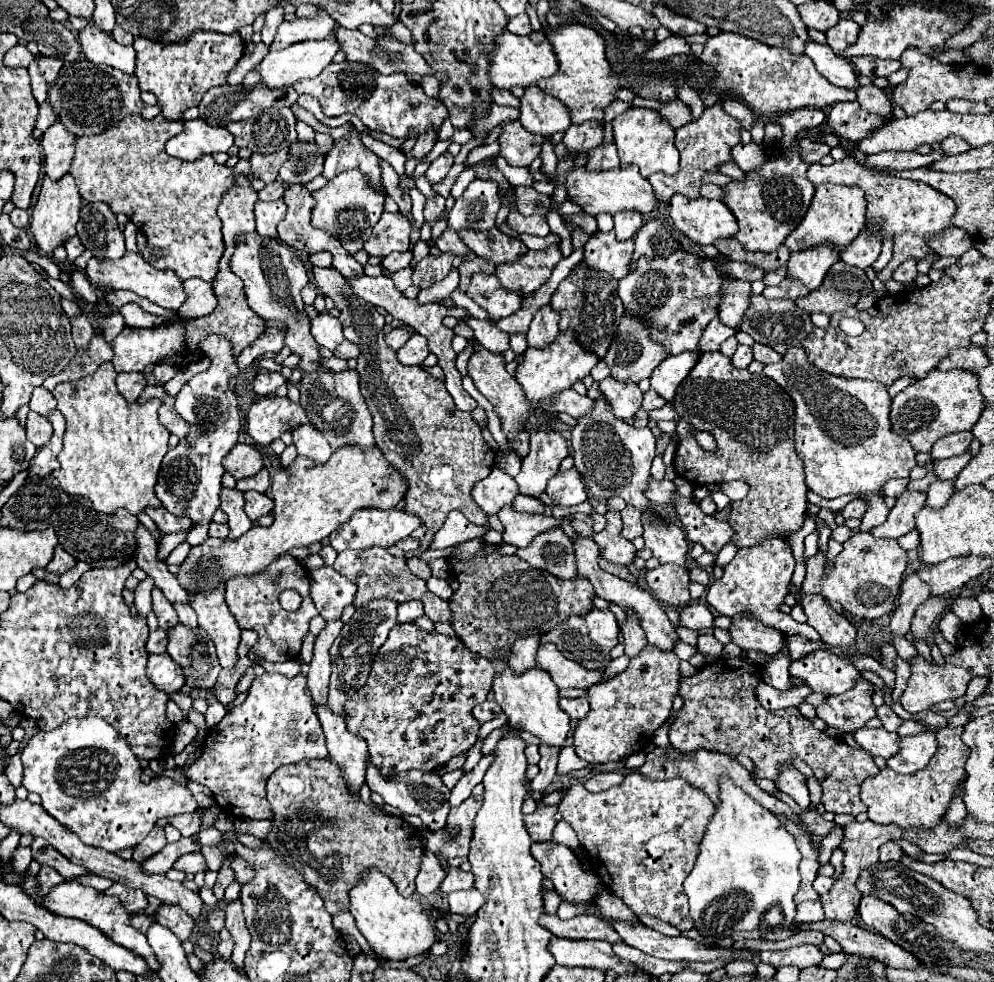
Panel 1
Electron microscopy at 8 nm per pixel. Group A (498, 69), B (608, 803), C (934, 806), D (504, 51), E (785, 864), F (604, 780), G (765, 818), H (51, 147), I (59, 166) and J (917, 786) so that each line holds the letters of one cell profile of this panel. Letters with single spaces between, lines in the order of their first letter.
A D
B
C J
E G
F
H I

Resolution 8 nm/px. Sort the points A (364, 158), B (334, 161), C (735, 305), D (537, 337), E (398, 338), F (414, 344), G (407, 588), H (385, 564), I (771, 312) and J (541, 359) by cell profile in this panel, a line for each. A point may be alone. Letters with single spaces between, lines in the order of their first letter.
A B
C
D
E
F
G H
I
J

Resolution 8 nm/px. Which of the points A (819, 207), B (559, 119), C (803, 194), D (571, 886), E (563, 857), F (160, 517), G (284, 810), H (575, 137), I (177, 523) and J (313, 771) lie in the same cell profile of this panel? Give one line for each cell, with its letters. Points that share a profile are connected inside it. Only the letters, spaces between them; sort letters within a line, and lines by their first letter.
A
B
C
D E
F I
G J
H

